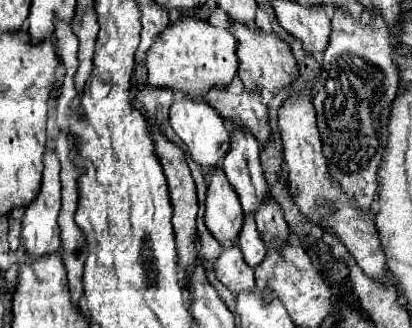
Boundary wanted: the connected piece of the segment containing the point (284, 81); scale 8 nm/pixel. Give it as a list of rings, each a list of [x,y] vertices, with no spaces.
[[[230,20],[230,32],[238,38],[238,76],[248,90],[258,90],[264,96],[272,98],[280,90],[292,86],[294,78],[298,76],[298,64],[288,48],[286,42],[282,42],[274,32],[248,32],[248,28],[236,28]]]

